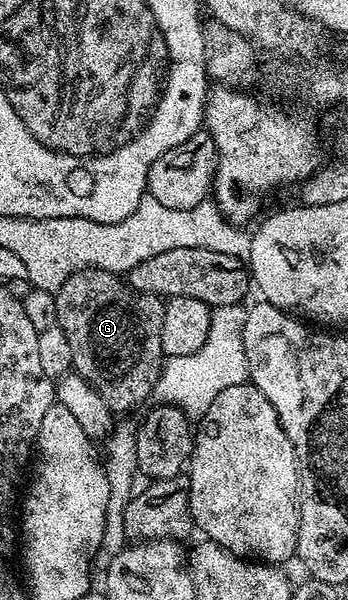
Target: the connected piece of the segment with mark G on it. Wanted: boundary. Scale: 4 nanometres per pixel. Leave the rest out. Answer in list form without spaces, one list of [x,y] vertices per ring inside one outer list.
[[[79,269],[73,273],[64,284],[56,291],[58,299],[58,323],[57,328],[62,329],[62,333],[66,336],[66,345],[70,348],[70,357],[74,360],[72,365],[73,372],[81,374],[84,380],[94,388],[104,399],[104,403],[115,414],[122,413],[125,409],[130,409],[133,405],[141,403],[145,397],[151,396],[154,380],[158,378],[160,366],[163,364],[162,348],[160,347],[160,327],[164,323],[164,301],[163,298],[152,295],[151,293],[136,293],[130,288],[129,284],[119,274],[109,273],[106,269]]]

